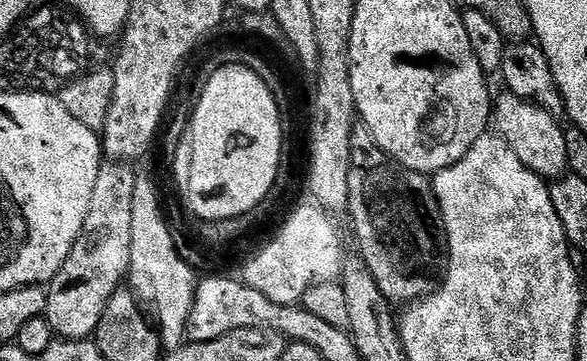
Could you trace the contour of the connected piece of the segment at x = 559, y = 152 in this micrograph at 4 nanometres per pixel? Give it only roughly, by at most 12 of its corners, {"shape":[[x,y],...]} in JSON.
{"shape":[[509,92],[495,133],[539,178],[565,177],[557,115]]}

